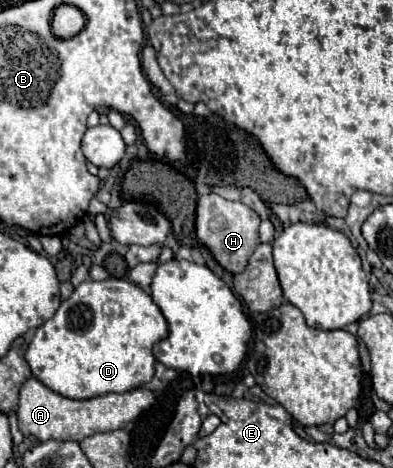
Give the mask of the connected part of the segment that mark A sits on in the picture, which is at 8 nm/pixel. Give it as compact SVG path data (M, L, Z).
M29 378L19 394L19 430L23 436L33 436L39 442L45 440L75 440L81 442L91 434L119 430L129 422L135 422L145 410L155 404L155 394L147 388L135 388L123 394L103 394L87 400L73 400L65 398L53 390L49 390L37 378Z

